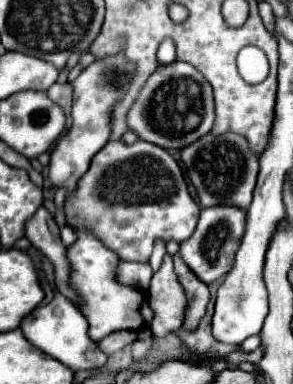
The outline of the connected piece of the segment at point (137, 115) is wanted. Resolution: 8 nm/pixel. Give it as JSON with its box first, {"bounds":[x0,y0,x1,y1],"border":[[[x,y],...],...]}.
{"bounds":[129,60,215,148],"border":[[[179,60],[169,66],[159,66],[129,110],[129,128],[137,132],[141,140],[153,142],[161,148],[181,148],[195,142],[211,130],[213,120],[215,104],[209,82],[205,82],[205,78],[191,64]]]}

